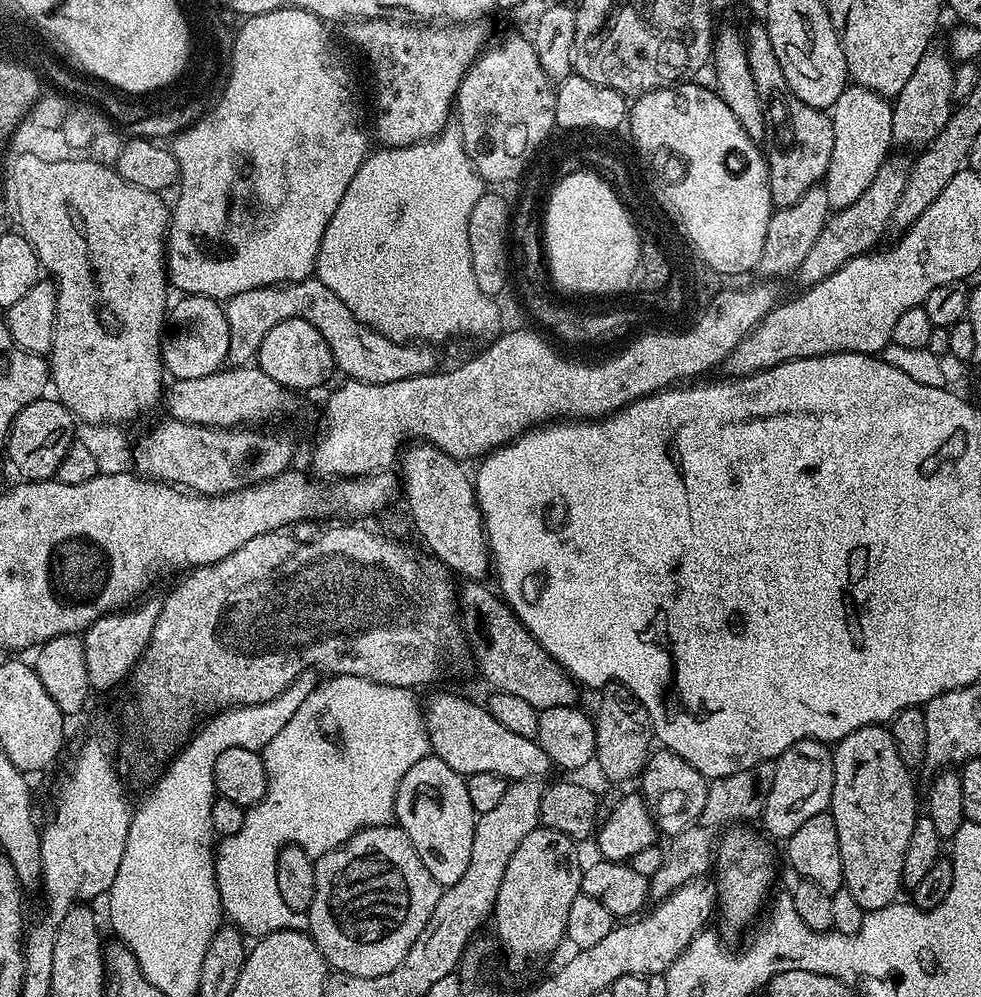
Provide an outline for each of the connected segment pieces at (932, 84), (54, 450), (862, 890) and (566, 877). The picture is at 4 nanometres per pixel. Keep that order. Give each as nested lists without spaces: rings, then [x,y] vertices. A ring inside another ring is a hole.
[[[936,46],[929,47],[926,54],[922,54],[922,62],[914,66],[914,74],[906,81],[906,86],[891,101],[892,105],[892,143],[904,148],[919,149],[929,144],[942,126],[946,126],[952,117],[954,107],[954,74],[953,61],[947,51],[939,52]]]
[[[41,398],[30,402],[30,406],[26,406],[16,415],[12,429],[8,432],[8,460],[16,467],[16,472],[20,475],[17,477],[28,482],[53,479],[62,457],[66,455],[66,450],[70,450],[77,435],[77,421],[70,409],[60,403],[59,399],[48,399]]]
[[[871,724],[862,726],[846,738],[835,741],[832,753],[834,786],[830,815],[838,830],[838,850],[842,854],[844,867],[844,887],[858,898],[865,913],[886,908],[897,903],[896,895],[904,884],[902,862],[906,862],[906,846],[910,846],[910,833],[918,815],[916,809],[916,788],[912,785],[909,765],[898,758],[898,746],[894,746],[891,731],[885,725]]]
[[[537,826],[522,838],[518,850],[514,850],[514,858],[506,862],[506,874],[502,874],[502,886],[498,886],[494,909],[494,936],[499,947],[504,947],[509,966],[516,972],[550,955],[560,943],[565,943],[566,917],[570,915],[574,898],[581,895],[582,863],[576,848],[579,848],[577,841],[566,834]]]

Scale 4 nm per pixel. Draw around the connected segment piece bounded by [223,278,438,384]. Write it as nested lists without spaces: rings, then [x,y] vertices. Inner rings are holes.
[[[315,278],[299,280],[293,284],[271,284],[254,290],[246,290],[237,296],[231,296],[223,305],[224,317],[228,323],[229,346],[228,364],[251,365],[255,354],[262,346],[262,338],[278,326],[278,322],[290,318],[302,318],[326,338],[326,346],[330,346],[332,363],[340,368],[349,380],[361,380],[367,384],[382,382],[402,382],[404,378],[425,376],[428,372],[437,371],[436,356],[431,347],[421,346],[416,342],[401,342],[386,338],[378,330],[366,326],[334,294],[322,286]]]

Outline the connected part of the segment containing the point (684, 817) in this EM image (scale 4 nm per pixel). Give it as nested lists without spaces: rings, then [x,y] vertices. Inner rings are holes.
[[[661,747],[649,755],[644,763],[644,771],[638,777],[639,791],[652,811],[652,818],[657,829],[671,838],[682,834],[686,826],[690,826],[702,814],[702,806],[706,806],[706,794],[709,781],[686,758],[678,758],[668,748]]]

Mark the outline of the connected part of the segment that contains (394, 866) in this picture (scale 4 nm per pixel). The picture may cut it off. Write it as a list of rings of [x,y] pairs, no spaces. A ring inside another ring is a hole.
[[[391,823],[379,824],[373,828],[364,828],[361,832],[356,832],[345,844],[339,844],[334,850],[330,850],[325,856],[316,860],[316,889],[314,890],[314,902],[307,910],[308,913],[308,932],[313,942],[318,946],[318,950],[324,955],[324,961],[328,963],[329,969],[346,976],[357,976],[358,978],[378,978],[382,974],[390,974],[406,958],[410,946],[422,934],[426,922],[430,922],[430,914],[434,914],[434,906],[438,906],[438,898],[441,894],[441,887],[426,870],[422,858],[418,858],[418,850],[410,842],[408,835],[403,832],[399,826],[393,826]]]

